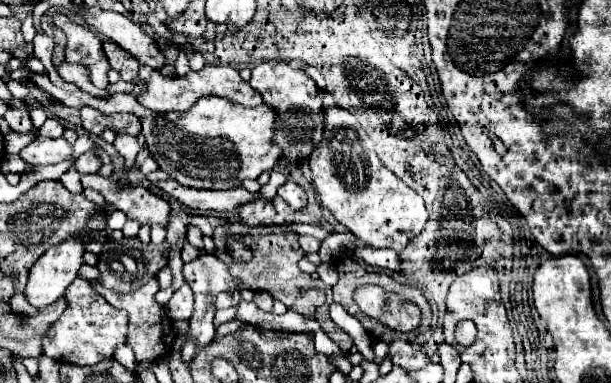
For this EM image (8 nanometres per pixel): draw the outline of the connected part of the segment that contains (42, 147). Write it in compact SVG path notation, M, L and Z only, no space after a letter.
M36 139L28 147L24 147L20 153L22 161L28 165L54 165L72 155L72 145L64 139Z

